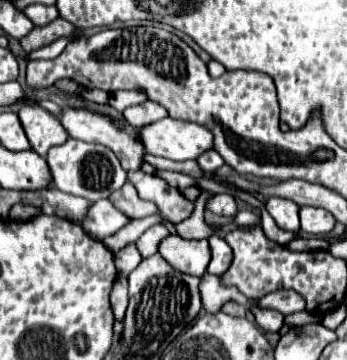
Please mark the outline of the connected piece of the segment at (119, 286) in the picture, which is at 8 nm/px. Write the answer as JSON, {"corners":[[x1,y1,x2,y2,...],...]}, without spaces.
{"corners":[[119,275,113,283,113,289,111,289,111,307,113,307,113,313,115,313,115,319,123,319,125,315,125,309,127,309,127,277]]}

